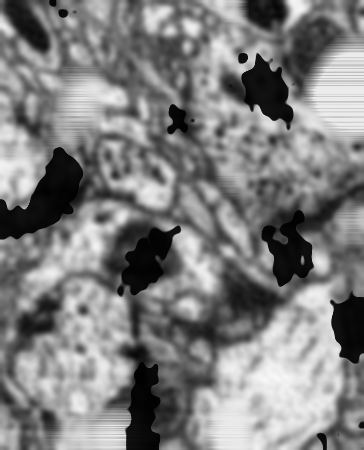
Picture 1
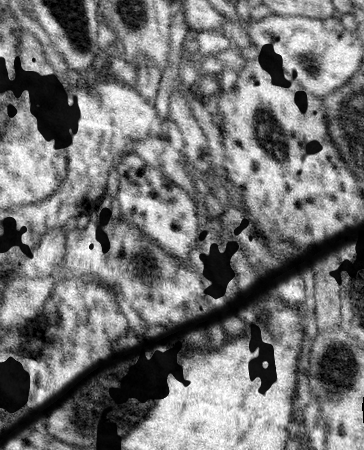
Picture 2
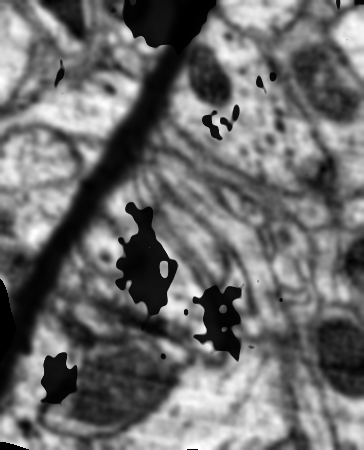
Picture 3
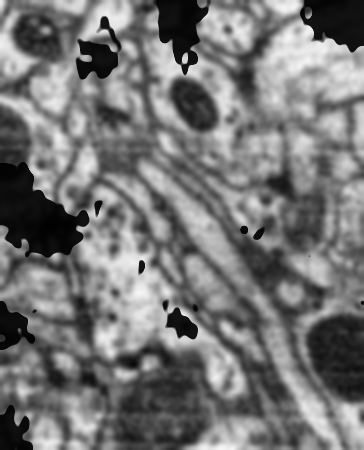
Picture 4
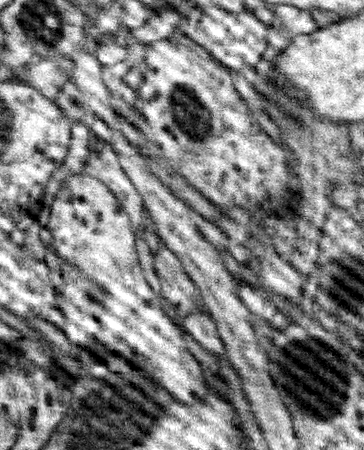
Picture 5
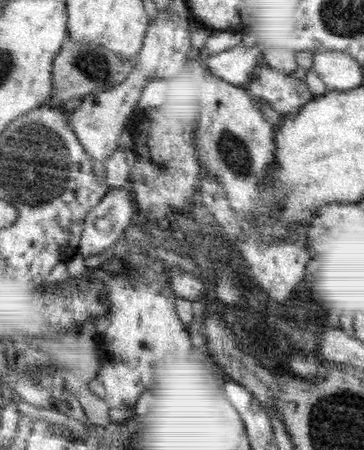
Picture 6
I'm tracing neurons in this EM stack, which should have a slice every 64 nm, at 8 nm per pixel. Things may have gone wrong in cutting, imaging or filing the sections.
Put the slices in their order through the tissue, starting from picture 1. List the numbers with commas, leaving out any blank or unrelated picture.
1, 2, 3, 5, 4, 6

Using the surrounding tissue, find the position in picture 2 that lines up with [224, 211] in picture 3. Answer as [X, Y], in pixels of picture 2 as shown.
[261, 262]

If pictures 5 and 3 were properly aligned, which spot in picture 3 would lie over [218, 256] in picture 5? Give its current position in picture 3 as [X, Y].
[252, 228]

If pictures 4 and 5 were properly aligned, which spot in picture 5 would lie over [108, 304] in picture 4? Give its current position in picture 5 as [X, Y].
[82, 299]

